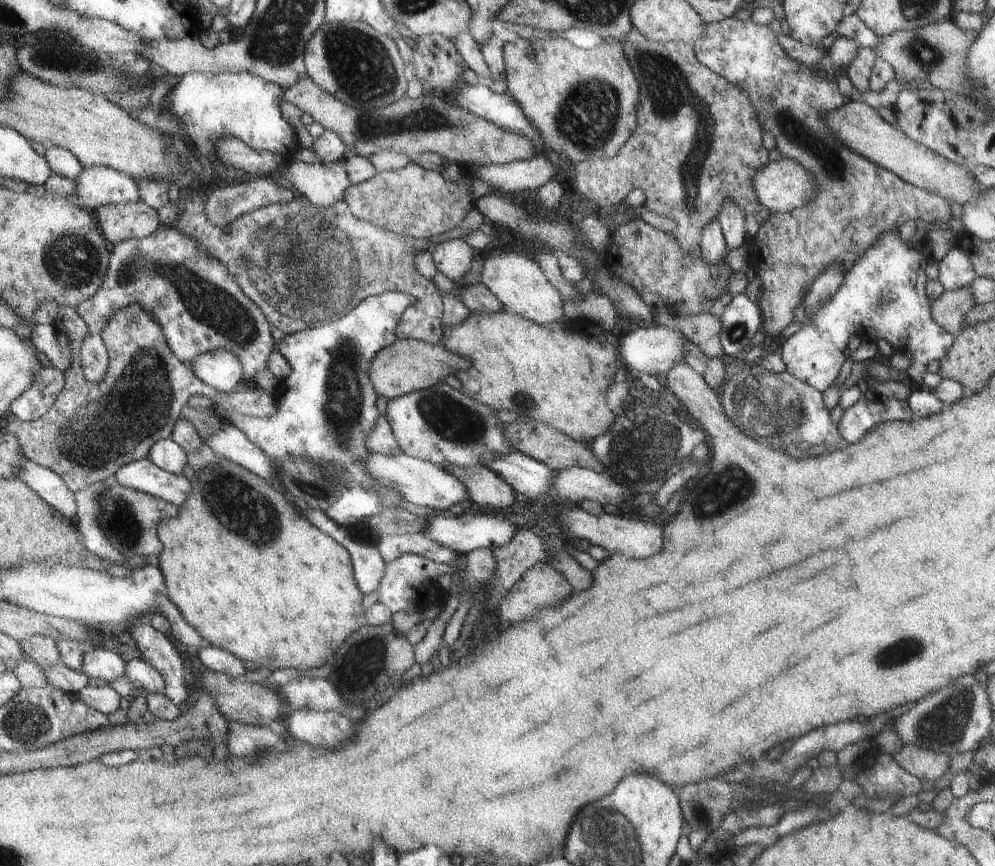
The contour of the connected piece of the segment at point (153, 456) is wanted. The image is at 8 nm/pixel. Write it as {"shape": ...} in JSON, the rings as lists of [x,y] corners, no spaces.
{"shape":[[[169,438],[169,440],[159,440],[151,448],[151,454],[147,458],[153,464],[157,464],[159,468],[181,476],[181,474],[187,474],[187,470],[189,470],[189,466],[187,466],[187,454],[189,452],[181,444],[177,444],[173,438]]]}

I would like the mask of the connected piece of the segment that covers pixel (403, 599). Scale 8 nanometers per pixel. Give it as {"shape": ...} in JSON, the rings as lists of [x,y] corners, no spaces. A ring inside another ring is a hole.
{"shape":[[[405,554],[395,562],[387,562],[387,570],[385,570],[385,578],[377,590],[377,602],[385,604],[387,608],[391,608],[393,612],[405,610],[409,612],[409,608],[415,606],[415,610],[423,612],[425,608],[441,608],[441,612],[445,610],[445,598],[447,594],[441,590],[439,578],[445,574],[451,574],[453,570],[459,572],[459,568],[449,566],[449,564],[439,564],[431,558],[425,556],[417,556],[417,554]]]}

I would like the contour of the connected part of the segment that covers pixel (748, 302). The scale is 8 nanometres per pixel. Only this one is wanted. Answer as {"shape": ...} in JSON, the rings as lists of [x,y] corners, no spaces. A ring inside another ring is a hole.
{"shape":[[[743,292],[731,298],[731,304],[723,310],[719,316],[723,322],[723,332],[721,332],[721,342],[725,348],[725,358],[731,360],[735,352],[743,350],[753,334],[761,330],[763,318],[757,308],[757,304]]]}

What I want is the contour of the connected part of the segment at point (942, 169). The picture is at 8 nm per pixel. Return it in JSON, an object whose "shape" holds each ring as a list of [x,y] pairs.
{"shape":[[[847,100],[841,108],[827,114],[827,126],[833,130],[833,134],[843,142],[843,146],[851,148],[853,152],[861,154],[863,158],[875,162],[877,166],[883,166],[885,170],[899,176],[903,182],[909,182],[911,186],[917,186],[919,190],[929,190],[931,194],[941,196],[943,200],[959,202],[961,206],[967,202],[975,202],[979,196],[979,184],[971,178],[971,174],[955,166],[953,162],[947,162],[943,156],[927,150],[925,146],[909,140],[901,130],[895,126],[889,126],[885,120],[877,116],[877,110],[855,100]]]}

